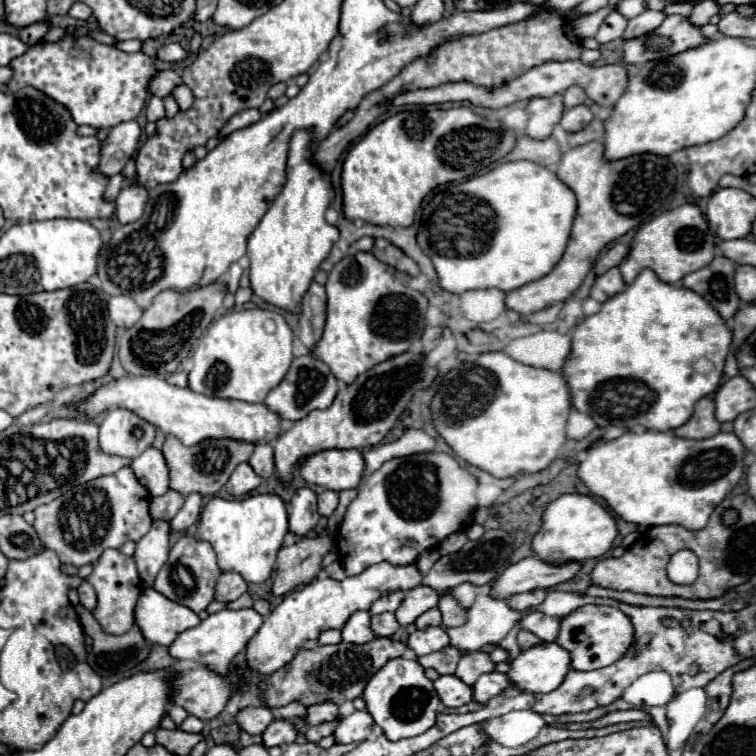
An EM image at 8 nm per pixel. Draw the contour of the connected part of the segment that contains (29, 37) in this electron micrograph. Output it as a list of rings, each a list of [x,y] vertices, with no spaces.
[[[35,22],[31,26],[25,26],[25,28],[19,28],[19,38],[25,42],[25,44],[37,44],[39,40],[43,40],[43,36],[49,32],[51,24],[49,22]]]

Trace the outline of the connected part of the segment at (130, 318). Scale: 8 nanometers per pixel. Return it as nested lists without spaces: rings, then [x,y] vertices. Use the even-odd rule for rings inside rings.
[[[113,296],[109,298],[109,314],[115,326],[119,328],[131,328],[135,322],[139,322],[143,310],[135,304],[133,298],[127,296]]]

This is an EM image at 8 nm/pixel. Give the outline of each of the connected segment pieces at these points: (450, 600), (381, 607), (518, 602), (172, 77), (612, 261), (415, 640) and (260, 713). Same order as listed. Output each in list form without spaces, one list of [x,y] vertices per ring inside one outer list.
[[[445,594],[439,598],[439,610],[443,614],[445,628],[461,626],[467,622],[467,608],[463,608],[451,594]]]
[[[397,590],[395,594],[389,594],[389,596],[383,596],[383,598],[379,598],[373,606],[371,606],[371,614],[381,614],[381,612],[385,612],[385,610],[397,610],[399,608],[399,604],[401,604],[401,600],[405,598],[405,590]]]
[[[531,590],[531,592],[523,592],[523,594],[515,594],[507,600],[509,608],[511,610],[529,610],[529,608],[535,608],[539,606],[543,600],[545,600],[547,592],[545,590]]]
[[[163,70],[163,72],[157,72],[151,80],[151,94],[153,96],[159,96],[159,98],[165,98],[173,92],[175,86],[181,86],[181,76],[175,72],[175,70]]]
[[[615,244],[609,250],[605,250],[595,264],[595,274],[599,276],[599,274],[605,274],[609,268],[619,266],[621,260],[627,256],[627,252],[629,252],[629,246],[625,246],[625,244]]]
[[[433,626],[433,628],[427,628],[427,630],[415,630],[407,640],[407,646],[417,656],[425,656],[425,654],[431,654],[431,652],[443,650],[447,644],[449,644],[449,636],[439,626]]]
[[[257,706],[257,708],[245,708],[237,714],[237,724],[241,730],[245,730],[247,734],[255,734],[261,736],[263,730],[275,720],[273,710],[265,708],[265,706]]]

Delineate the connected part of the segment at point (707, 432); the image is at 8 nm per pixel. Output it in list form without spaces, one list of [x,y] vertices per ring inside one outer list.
[[[707,396],[695,404],[695,412],[693,412],[691,420],[685,422],[683,426],[675,428],[673,434],[681,436],[681,438],[701,440],[701,438],[715,436],[719,430],[721,430],[721,424],[715,418],[715,402],[713,402],[713,398]]]

